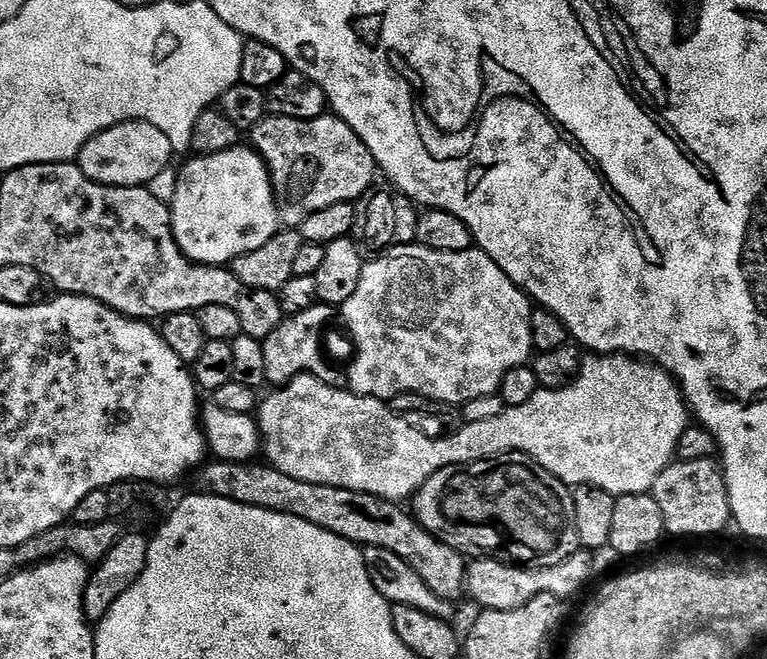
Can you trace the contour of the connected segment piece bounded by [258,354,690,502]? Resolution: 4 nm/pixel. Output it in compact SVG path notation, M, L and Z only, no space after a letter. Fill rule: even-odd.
M592 354L581 363L580 373L576 376L573 384L568 384L565 388L541 388L540 391L534 394L534 398L530 398L530 402L513 408L505 407L504 412L498 414L497 417L487 418L485 421L474 422L473 424L465 423L453 436L444 436L441 440L435 440L434 437L419 432L408 420L411 419L405 418L399 412L392 411L391 407L379 398L359 396L347 387L335 388L326 382L322 382L317 376L294 378L289 384L272 390L272 393L265 400L263 397L258 404L262 452L263 455L268 455L265 456L267 463L271 464L273 468L277 468L282 474L290 474L290 478L298 478L298 482L314 482L318 486L338 486L346 490L358 490L359 492L374 494L397 502L407 501L431 476L438 474L438 470L449 468L455 464L473 464L479 460L491 460L492 457L503 456L506 452L521 452L530 458L534 458L550 474L554 474L560 481L569 486L578 484L598 486L602 490L611 492L615 497L648 492L658 478L658 474L662 474L662 470L673 463L678 438L682 438L682 434L690 426L690 409L688 403L684 401L684 393L680 391L679 383L659 364L651 363L644 358L623 354Z

